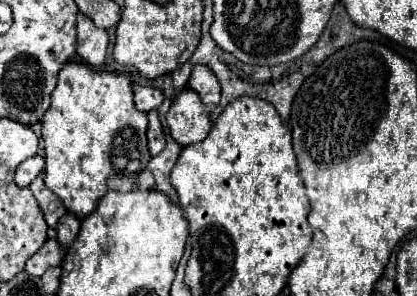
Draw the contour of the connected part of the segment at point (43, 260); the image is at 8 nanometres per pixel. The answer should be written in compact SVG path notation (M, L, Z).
M49 238L25 264L25 272L31 274L31 276L43 276L43 272L49 268L49 266L59 266L63 260L63 254L61 254L61 246L57 240Z

